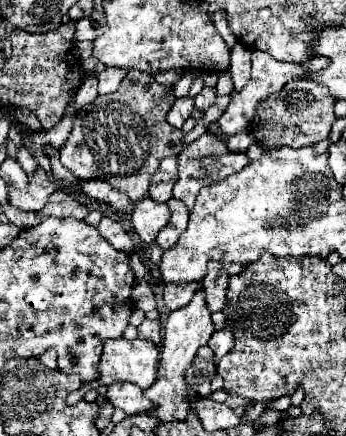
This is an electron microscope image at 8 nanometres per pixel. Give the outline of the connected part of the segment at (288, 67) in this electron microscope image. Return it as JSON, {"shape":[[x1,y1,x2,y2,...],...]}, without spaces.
{"shape":[[255,50,253,52,253,72,251,72,251,78,247,82,247,86,239,92,239,94,233,94,227,110,223,112,223,116,217,120,217,132,215,138,221,140,221,142,227,142,229,136,237,134,239,130,247,128,253,120,253,114,259,106,259,102,263,102,267,96,271,96,273,92,279,92,287,82,291,80,299,80,299,78,307,78,311,72,321,72,325,66,329,64,329,60,325,56,315,56,311,60,307,60,305,64,297,64,297,62,277,62,275,58,271,58,269,54,265,52,259,52]]}

